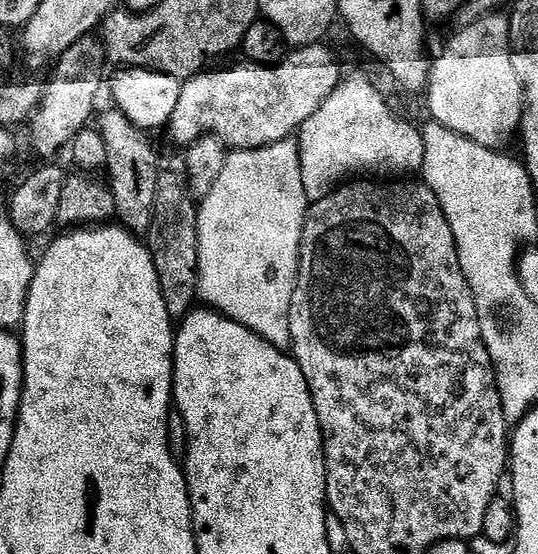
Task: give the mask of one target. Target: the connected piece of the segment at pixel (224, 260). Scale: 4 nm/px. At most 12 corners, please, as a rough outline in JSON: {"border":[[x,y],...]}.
{"border":[[299,145],[235,150],[198,205],[204,305],[274,337],[309,201]]}

